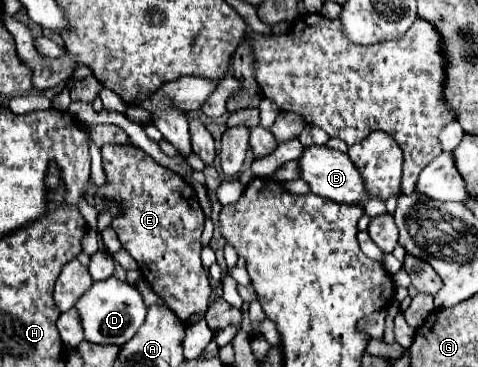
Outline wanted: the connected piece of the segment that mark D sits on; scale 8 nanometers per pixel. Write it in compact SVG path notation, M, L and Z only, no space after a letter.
M109 277L107 281L93 281L91 289L87 289L87 293L83 293L83 297L79 297L79 301L75 303L75 309L79 313L85 339L89 343L99 345L127 343L139 331L147 315L147 307L143 303L141 293L133 285L115 277Z

